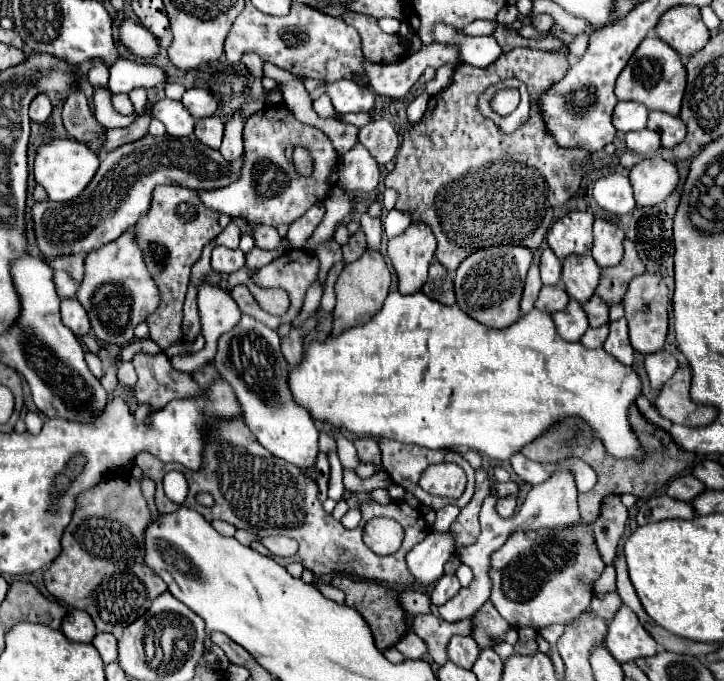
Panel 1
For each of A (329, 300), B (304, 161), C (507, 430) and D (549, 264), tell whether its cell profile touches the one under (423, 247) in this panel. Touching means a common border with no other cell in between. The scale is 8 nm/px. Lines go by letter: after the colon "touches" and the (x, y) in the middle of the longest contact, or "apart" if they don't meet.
A: apart
B: apart
C: touches (413, 292)
D: apart

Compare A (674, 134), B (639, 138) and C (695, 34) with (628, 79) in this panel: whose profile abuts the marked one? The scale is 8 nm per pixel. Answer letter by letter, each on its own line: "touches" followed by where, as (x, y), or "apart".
A: touches (664, 112)
B: apart
C: touches (669, 45)

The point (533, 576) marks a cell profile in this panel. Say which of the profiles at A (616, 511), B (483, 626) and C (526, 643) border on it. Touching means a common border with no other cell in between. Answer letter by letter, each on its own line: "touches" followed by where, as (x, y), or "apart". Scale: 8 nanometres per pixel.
A: touches (596, 545)
B: touches (499, 613)
C: touches (527, 626)

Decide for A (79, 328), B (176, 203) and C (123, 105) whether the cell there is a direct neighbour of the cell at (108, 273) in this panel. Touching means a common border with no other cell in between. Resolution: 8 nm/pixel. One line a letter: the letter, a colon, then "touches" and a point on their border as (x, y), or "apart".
A: touches (85, 311)
B: touches (148, 271)
C: apart

